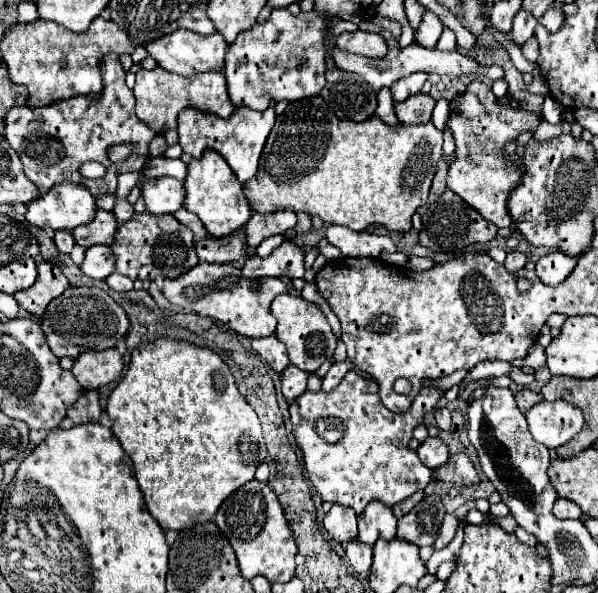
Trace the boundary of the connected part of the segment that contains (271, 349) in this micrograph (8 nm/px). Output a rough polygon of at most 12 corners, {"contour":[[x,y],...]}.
{"contour":[[273,336],[251,338],[253,350],[277,372],[289,364],[287,348]]}

